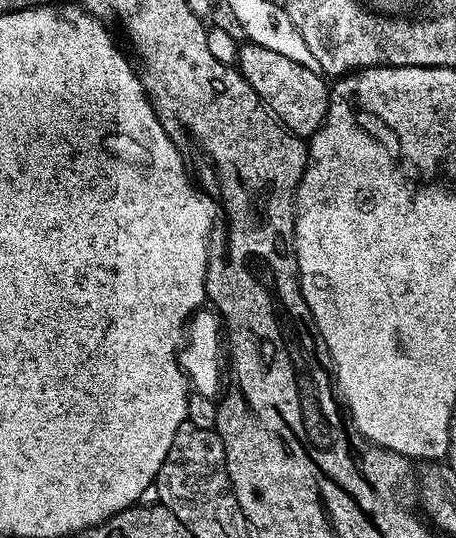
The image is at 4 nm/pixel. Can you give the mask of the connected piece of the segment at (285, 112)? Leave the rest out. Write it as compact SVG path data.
M247 41L245 44L239 45L237 50L238 62L236 61L236 69L238 73L244 76L246 83L254 89L256 96L266 105L266 109L291 134L297 134L303 140L313 136L322 126L322 121L326 119L326 109L330 103L330 86L327 79L318 70L304 68L300 64L296 64L296 60L288 60L288 56L280 56L280 52L272 52L272 48L264 48L255 42Z

